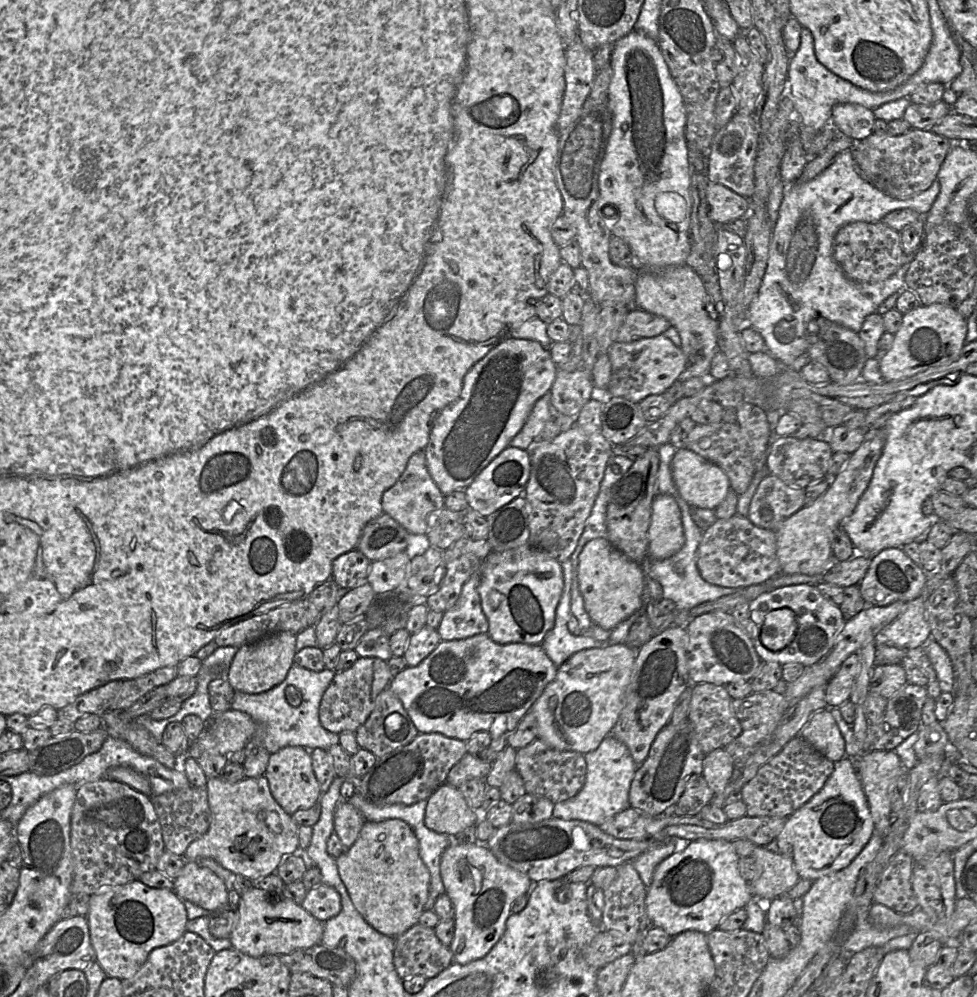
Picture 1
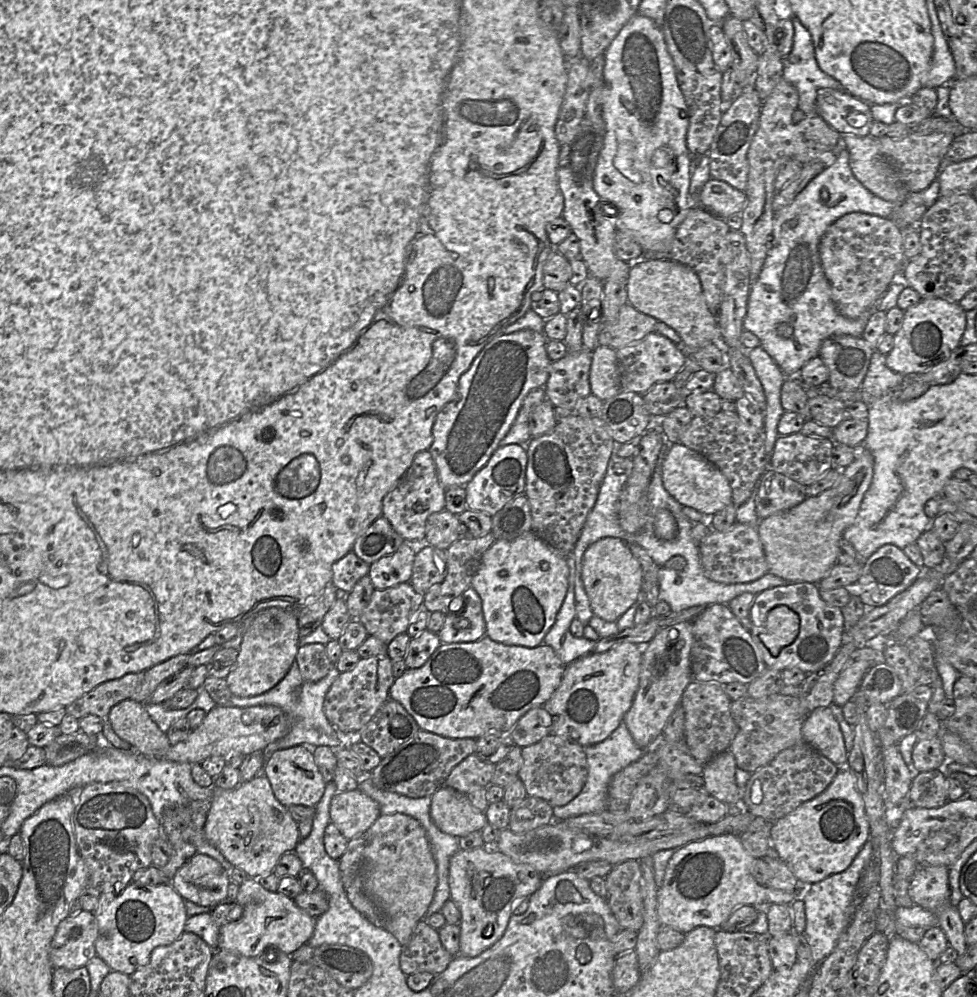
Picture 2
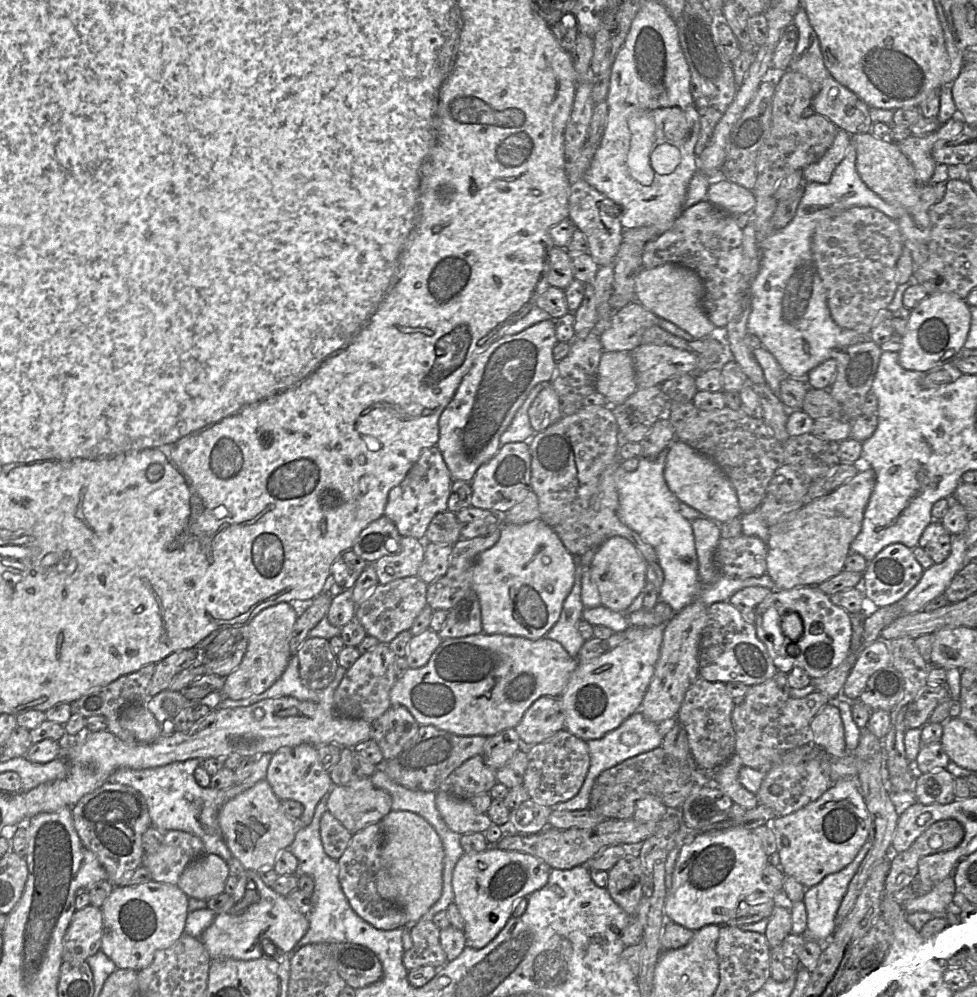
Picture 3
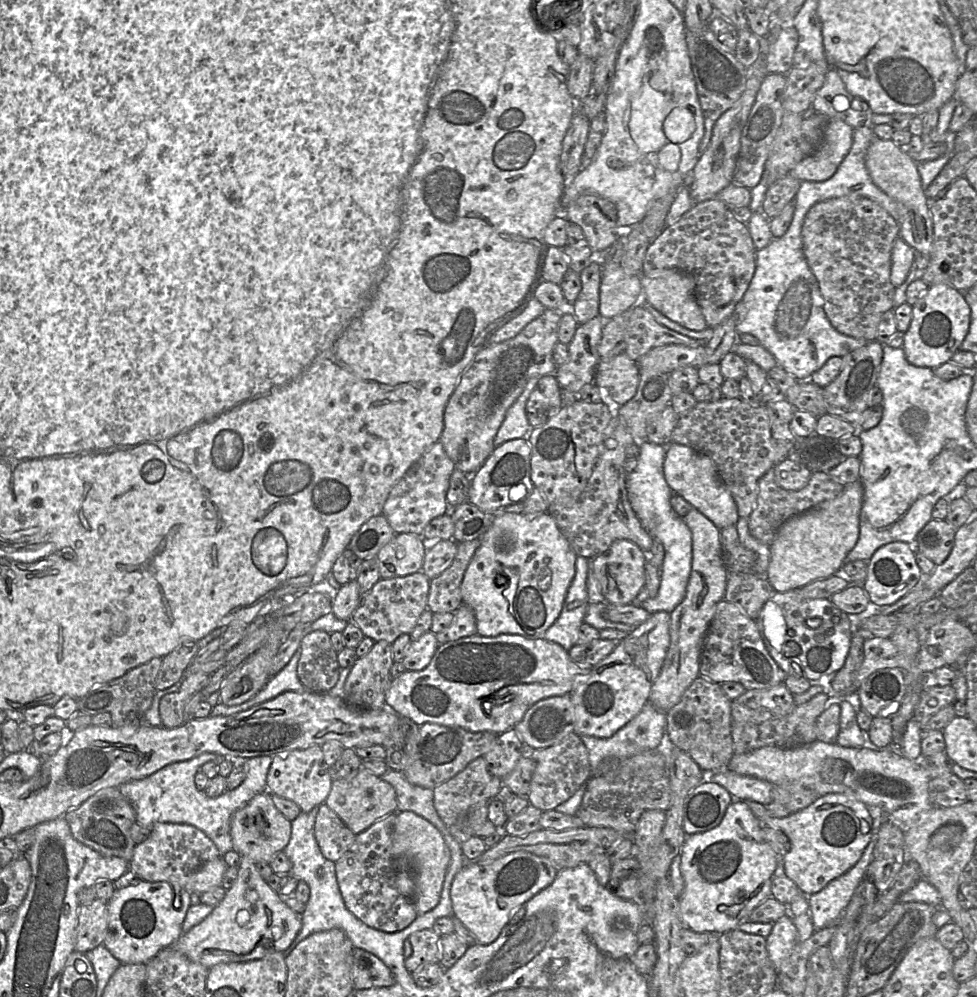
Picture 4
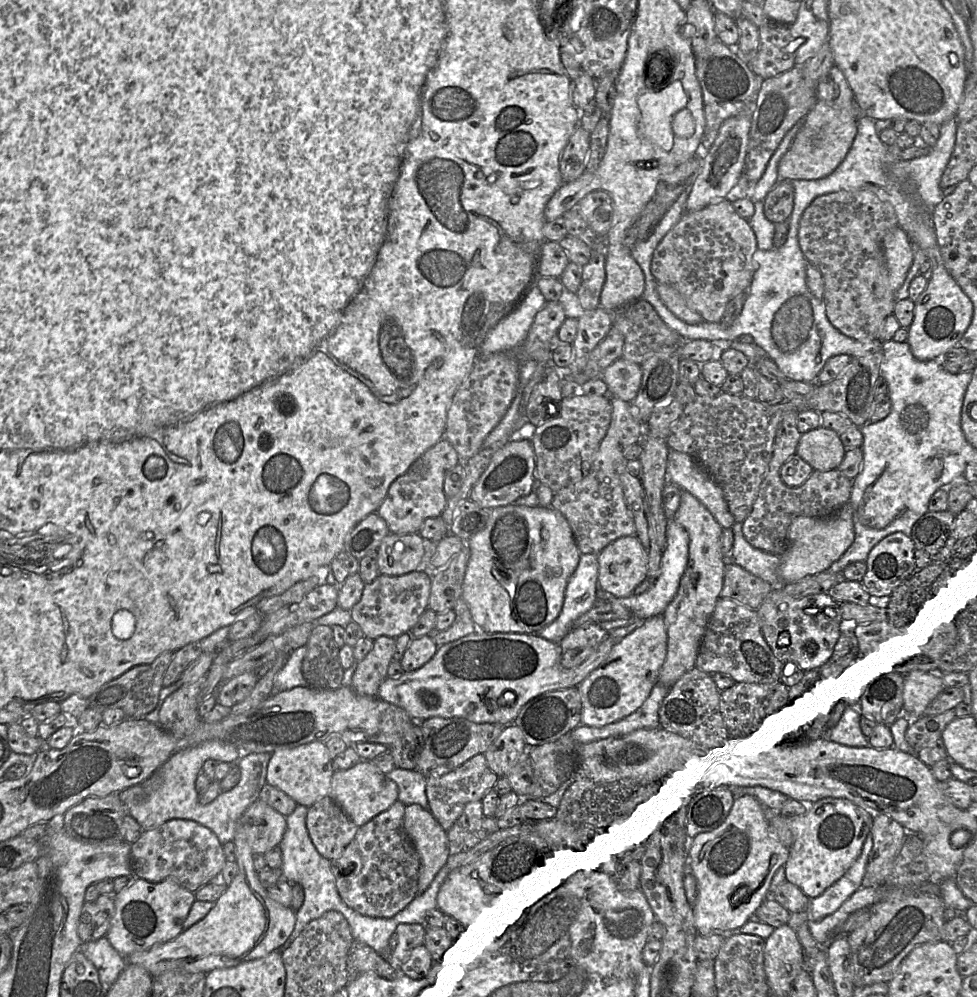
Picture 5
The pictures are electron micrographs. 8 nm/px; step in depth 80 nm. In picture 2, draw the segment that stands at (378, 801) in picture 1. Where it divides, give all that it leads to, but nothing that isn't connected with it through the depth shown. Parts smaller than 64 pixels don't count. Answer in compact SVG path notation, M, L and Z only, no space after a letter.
M419 730L415 737L383 757L369 774L372 784L386 792L410 798L431 796L444 782L452 769L467 756L476 752L476 739L447 738Z

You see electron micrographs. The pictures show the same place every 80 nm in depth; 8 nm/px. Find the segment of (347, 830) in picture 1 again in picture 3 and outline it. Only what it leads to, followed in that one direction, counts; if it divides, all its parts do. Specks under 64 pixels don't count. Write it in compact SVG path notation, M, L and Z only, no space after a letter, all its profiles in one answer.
M359 777L348 785L333 786L327 809L354 835L371 824L381 823L392 811L392 797L375 787L369 777Z

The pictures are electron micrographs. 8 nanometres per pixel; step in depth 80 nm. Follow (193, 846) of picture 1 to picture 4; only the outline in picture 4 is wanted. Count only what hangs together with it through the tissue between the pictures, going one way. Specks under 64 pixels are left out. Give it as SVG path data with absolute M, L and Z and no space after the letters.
M264 790L234 813L230 824L230 834L232 850L254 863L269 864L274 856L287 846L291 836L291 821L276 808L271 793Z

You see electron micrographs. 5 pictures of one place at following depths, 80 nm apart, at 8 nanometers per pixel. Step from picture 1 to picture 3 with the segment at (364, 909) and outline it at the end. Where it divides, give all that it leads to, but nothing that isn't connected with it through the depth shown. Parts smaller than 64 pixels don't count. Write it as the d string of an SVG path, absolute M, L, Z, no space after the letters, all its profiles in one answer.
M391 811L382 819L381 826L384 840L380 852L380 869L376 874L376 887L383 899L397 905L406 913L408 922L407 926L404 927L402 946L404 951L408 951L413 946L410 929L418 923L442 895L444 848L433 826L414 812Z

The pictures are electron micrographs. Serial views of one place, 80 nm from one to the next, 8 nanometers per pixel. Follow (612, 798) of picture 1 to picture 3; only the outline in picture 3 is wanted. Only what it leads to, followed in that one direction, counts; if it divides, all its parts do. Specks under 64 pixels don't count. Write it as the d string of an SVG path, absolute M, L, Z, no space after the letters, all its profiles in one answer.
M637 711L627 718L618 728L607 733L604 737L586 741L590 755L590 768L585 781L575 797L558 803L552 807L553 810L575 811L589 809L591 790L599 775L629 758L661 747L664 734L665 729L659 724L647 720L640 711Z

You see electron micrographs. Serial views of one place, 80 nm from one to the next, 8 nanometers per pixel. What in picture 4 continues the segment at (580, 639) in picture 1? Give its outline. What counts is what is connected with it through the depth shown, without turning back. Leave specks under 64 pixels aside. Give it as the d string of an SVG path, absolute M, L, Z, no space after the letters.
M577 556L575 577L569 586L561 613L555 623L545 632L545 639L560 644L569 651L577 644L579 629L590 605L587 577L590 559Z

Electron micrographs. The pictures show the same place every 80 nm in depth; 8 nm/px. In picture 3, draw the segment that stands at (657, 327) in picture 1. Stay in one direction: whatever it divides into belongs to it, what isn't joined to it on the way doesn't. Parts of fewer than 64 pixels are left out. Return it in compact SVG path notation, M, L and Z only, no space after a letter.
M637 301L614 311L609 326L599 335L603 351L632 351L640 345L644 330L655 323L652 312Z

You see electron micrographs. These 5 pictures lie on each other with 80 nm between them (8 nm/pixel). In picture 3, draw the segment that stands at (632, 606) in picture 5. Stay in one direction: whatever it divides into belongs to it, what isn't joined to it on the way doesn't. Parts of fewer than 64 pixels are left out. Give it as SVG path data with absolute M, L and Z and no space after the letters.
M664 449L655 459L640 457L637 470L627 472L621 466L616 472L616 486L619 495L618 517L622 523L637 532L650 544L664 573L664 582L660 590L661 602L671 606L675 613L680 612L695 599L700 599L708 607L717 602L729 601L738 591L746 587L762 586L777 590L772 578L767 574L746 579L720 576L712 585L700 584L698 557L695 548L691 522L679 512L680 501L669 489L665 478L665 461L668 449Z

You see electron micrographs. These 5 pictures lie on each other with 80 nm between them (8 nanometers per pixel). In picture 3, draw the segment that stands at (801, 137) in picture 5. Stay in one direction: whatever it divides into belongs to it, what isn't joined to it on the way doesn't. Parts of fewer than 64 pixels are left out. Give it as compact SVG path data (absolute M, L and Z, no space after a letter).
M838 129L834 141L825 154L815 163L802 169L802 176L806 182L827 183L831 179L834 169L845 157L851 135L845 130Z

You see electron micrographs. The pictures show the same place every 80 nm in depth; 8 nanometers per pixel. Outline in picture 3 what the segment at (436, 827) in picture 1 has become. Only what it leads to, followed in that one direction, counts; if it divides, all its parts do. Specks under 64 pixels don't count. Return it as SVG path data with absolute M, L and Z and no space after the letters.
M442 790L436 792L436 807L447 826L461 836L484 834L493 823L487 814L479 813L469 799Z

